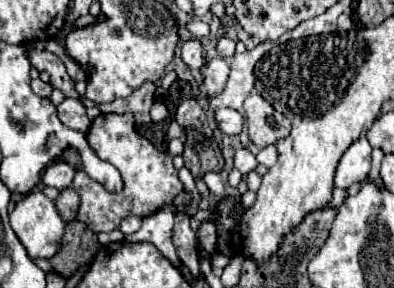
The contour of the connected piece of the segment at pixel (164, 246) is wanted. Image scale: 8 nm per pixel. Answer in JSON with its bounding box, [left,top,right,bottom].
[125,211,181,267]

